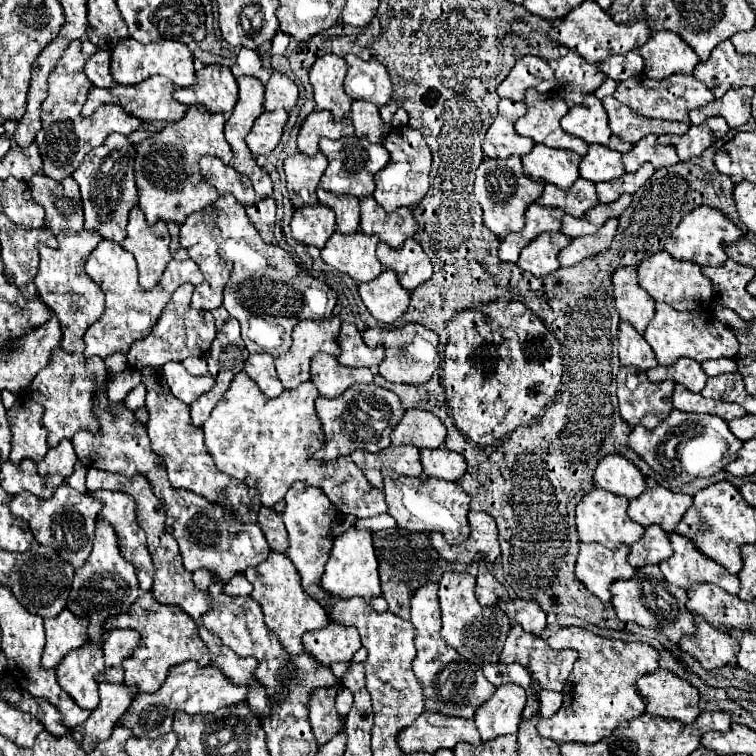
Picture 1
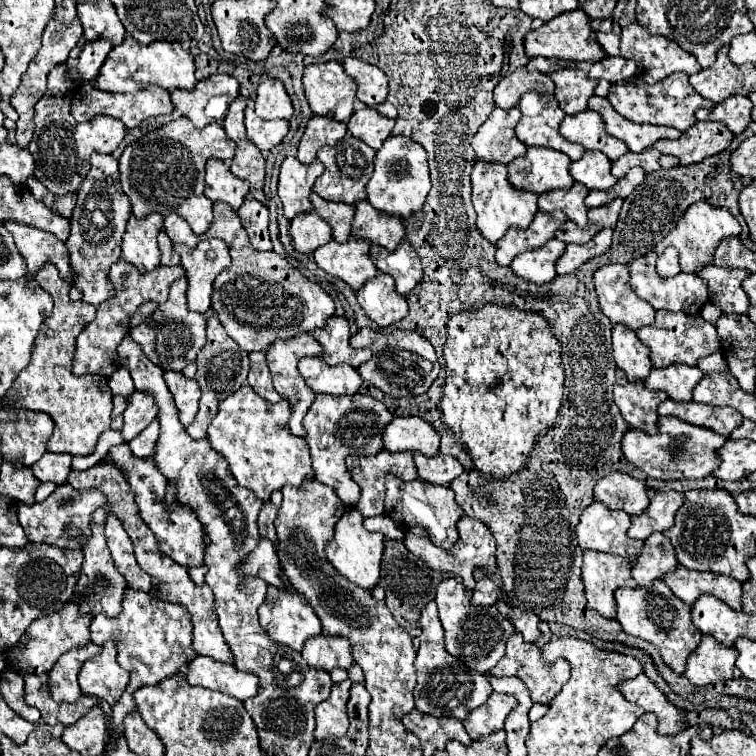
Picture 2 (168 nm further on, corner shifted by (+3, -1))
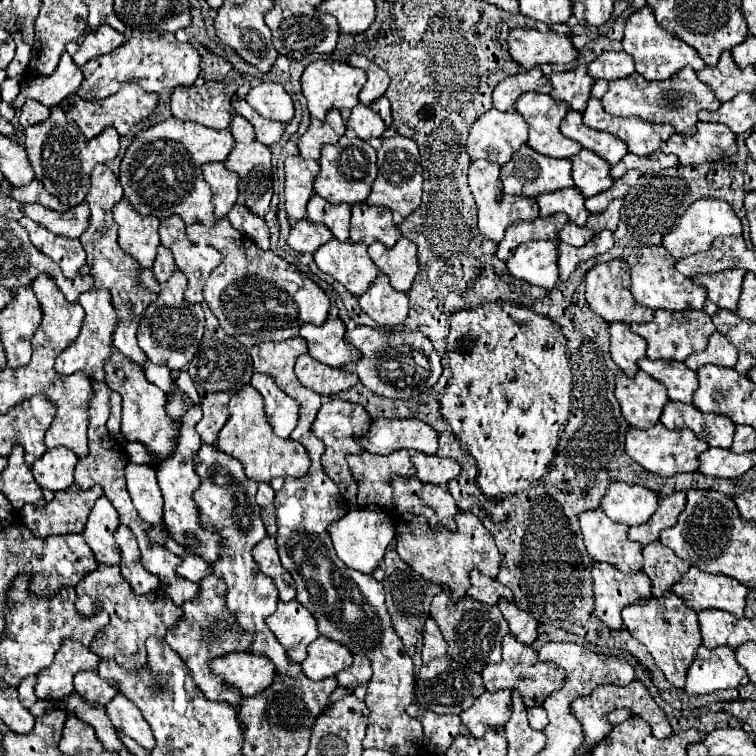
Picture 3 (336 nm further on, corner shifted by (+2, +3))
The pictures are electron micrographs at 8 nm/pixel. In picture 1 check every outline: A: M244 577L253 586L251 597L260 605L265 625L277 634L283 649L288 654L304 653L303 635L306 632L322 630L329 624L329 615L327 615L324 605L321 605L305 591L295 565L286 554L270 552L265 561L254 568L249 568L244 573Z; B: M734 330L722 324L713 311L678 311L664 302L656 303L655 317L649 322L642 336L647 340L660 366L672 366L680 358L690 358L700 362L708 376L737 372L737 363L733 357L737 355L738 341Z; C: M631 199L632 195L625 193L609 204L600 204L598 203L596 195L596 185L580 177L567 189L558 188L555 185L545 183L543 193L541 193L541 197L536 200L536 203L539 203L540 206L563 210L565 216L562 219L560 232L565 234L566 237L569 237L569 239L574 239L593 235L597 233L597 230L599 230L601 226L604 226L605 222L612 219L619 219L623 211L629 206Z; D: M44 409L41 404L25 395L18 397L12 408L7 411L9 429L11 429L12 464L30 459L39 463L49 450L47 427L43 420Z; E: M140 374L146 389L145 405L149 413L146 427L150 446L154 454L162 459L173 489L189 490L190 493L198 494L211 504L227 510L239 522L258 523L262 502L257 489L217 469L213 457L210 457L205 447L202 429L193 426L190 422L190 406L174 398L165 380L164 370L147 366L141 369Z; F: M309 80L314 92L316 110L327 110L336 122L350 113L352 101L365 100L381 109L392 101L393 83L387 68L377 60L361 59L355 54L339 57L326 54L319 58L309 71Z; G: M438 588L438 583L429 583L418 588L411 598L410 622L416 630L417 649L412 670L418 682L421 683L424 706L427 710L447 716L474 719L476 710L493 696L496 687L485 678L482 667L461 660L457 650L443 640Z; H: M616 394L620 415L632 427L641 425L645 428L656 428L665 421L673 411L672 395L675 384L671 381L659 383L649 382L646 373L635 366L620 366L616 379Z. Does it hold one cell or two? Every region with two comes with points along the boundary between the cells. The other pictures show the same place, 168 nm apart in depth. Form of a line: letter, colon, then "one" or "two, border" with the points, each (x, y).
A: one
B: two, border (732, 358), (716, 357), (700, 362)
C: two, border (597, 203), (581, 217), (575, 217), (570, 214), (565, 215)
D: one
E: one
F: two, border (345, 57), (347, 68), (343, 78), (343, 88), (344, 92), (352, 100)
G: one
H: one

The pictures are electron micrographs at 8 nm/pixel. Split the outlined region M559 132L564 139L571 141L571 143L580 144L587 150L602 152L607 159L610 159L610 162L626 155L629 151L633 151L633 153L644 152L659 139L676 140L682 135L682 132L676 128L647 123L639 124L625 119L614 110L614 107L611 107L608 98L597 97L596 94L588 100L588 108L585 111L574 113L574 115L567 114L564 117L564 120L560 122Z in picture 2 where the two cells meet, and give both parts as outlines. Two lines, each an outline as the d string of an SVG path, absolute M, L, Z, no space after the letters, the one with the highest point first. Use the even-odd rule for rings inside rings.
M596 94L588 100L588 108L599 113L606 132L615 139L626 143L629 151L633 151L633 153L644 152L659 139L676 140L682 135L682 132L676 128L647 123L639 124L625 119L614 110L614 107L611 107L608 98L597 97Z
M589 108L574 115L567 114L560 122L559 132L571 143L580 144L587 150L602 152L610 162L629 153L626 143L610 136L601 115Z

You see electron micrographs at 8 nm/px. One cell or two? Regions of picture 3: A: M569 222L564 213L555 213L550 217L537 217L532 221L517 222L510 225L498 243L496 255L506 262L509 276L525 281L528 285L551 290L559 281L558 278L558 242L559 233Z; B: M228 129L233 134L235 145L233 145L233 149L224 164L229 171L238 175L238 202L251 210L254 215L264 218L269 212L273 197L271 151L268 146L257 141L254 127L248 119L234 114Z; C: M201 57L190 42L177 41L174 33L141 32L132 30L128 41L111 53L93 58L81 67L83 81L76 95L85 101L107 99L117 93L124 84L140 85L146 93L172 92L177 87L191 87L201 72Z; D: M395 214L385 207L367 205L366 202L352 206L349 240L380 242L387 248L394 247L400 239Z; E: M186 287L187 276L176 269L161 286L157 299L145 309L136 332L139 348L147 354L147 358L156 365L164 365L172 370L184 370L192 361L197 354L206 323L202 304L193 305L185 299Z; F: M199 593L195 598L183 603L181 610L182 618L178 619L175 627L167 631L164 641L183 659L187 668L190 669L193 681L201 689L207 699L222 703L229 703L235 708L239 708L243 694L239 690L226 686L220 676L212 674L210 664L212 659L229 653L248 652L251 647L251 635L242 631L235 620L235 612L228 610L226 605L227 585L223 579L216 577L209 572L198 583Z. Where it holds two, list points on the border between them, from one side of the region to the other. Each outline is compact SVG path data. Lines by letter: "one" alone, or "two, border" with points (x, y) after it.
A: two, border (558, 241), (542, 239), (523, 242), (505, 261)
B: one
C: one
D: one
E: one
F: one

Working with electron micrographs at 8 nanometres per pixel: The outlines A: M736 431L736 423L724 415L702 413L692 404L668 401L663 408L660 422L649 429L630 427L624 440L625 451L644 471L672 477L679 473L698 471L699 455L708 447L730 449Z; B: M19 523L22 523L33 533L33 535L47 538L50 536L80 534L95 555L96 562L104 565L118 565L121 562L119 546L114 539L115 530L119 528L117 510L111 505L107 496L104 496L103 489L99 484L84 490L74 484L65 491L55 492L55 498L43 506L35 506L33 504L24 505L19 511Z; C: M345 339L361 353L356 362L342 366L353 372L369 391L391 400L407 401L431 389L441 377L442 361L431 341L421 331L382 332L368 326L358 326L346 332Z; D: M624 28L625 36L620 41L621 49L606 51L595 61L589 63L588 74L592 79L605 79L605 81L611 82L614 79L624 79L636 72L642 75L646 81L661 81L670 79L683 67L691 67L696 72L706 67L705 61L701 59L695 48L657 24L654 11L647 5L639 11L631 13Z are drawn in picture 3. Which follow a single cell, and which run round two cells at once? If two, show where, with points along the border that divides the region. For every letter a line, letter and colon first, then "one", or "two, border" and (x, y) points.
A: two, border (659, 422), (669, 429), (689, 429), (709, 446)
B: two, border (103, 496), (92, 505), (84, 527), (79, 533)
C: one
D: two, border (620, 49), (624, 50), (633, 59), (635, 71)

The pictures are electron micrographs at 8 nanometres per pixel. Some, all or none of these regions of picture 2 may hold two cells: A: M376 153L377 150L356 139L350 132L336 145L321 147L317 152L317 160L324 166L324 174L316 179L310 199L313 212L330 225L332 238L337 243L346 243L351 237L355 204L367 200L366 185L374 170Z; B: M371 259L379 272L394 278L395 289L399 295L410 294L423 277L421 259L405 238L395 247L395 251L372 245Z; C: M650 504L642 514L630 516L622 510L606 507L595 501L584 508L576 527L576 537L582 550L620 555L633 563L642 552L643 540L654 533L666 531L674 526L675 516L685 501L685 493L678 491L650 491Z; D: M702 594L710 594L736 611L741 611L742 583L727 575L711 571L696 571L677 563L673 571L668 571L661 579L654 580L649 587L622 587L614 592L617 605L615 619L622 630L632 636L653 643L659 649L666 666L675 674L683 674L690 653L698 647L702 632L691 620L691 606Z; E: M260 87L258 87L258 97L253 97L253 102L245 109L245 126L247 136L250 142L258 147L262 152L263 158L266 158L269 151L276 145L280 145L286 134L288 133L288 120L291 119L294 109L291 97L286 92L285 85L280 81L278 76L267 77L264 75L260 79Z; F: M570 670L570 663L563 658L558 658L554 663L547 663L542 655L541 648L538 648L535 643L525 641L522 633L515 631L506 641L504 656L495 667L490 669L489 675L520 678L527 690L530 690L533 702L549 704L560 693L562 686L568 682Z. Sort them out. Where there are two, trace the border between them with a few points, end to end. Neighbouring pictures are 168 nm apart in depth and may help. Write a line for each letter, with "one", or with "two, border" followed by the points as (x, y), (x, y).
A: two, border (313, 192), (317, 192), (327, 200), (345, 202), (354, 206)
B: one
C: two, border (631, 516), (627, 533), (633, 538), (642, 540)
D: two, border (661, 577), (663, 582), (679, 598), (691, 605)
E: two, border (253, 101), (254, 111), (262, 118), (275, 119), (279, 117), (287, 120)
F: one

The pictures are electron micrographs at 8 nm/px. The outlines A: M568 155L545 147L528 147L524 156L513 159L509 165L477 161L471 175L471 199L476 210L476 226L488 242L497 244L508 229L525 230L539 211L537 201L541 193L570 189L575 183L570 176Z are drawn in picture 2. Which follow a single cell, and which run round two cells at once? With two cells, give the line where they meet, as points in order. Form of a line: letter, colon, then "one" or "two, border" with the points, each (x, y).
A: two, border (507, 165), (507, 179), (512, 185), (538, 195)

